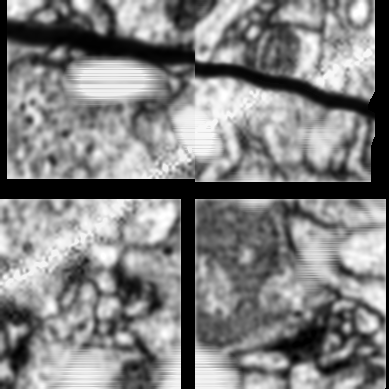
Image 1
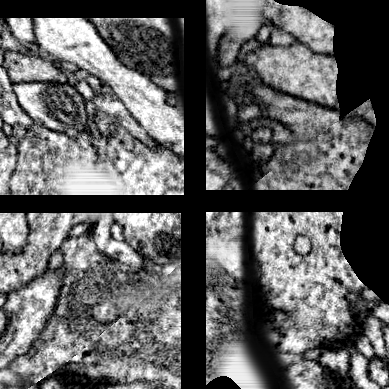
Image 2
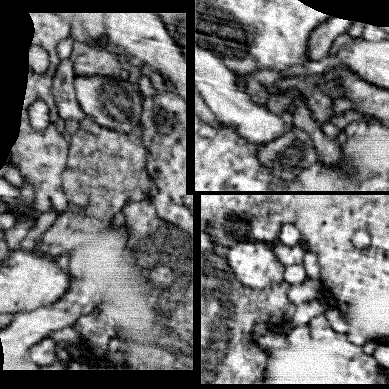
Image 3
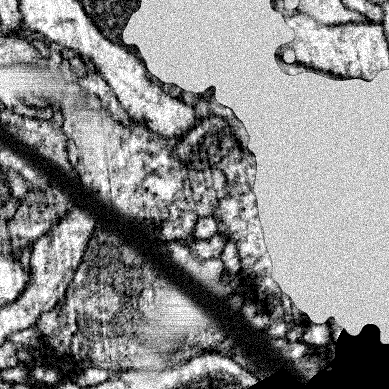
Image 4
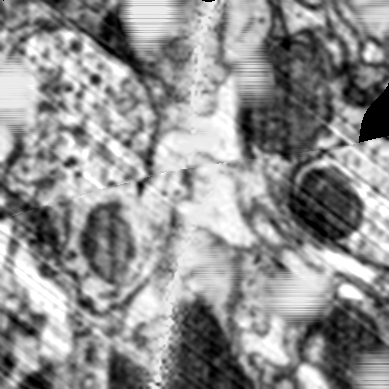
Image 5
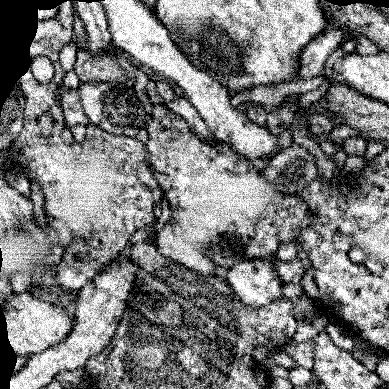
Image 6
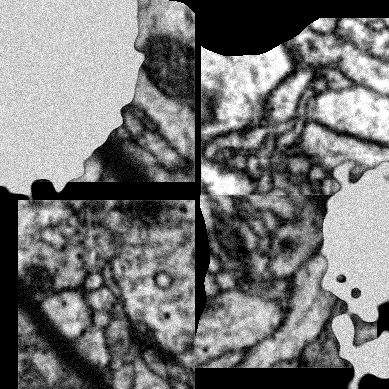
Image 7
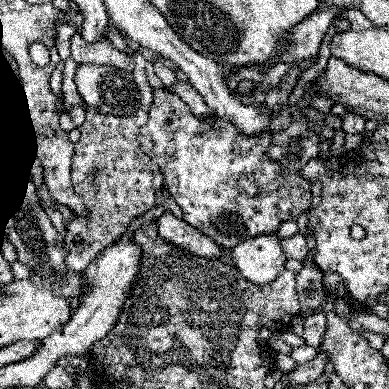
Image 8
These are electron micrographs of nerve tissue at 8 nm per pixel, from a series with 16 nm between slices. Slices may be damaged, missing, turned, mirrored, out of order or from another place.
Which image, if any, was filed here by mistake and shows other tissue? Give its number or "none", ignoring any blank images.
5

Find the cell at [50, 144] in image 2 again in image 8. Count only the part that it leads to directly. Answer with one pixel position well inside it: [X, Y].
[118, 181]

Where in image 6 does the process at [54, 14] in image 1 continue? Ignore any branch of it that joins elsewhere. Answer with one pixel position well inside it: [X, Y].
[363, 45]

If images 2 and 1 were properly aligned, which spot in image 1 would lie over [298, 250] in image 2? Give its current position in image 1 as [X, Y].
[64, 206]

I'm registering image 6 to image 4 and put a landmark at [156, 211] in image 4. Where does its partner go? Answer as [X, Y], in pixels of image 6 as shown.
[243, 228]

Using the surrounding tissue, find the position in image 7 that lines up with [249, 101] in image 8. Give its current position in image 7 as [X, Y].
[229, 168]

